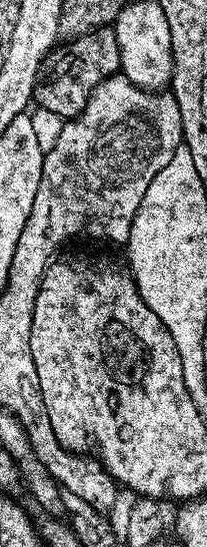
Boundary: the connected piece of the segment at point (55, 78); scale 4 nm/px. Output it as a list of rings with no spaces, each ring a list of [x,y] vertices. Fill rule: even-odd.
[[[112,25],[87,31],[85,35],[70,38],[45,55],[41,71],[37,73],[37,83],[33,89],[33,102],[47,112],[55,112],[63,120],[78,118],[91,96],[91,92],[100,87],[103,80],[121,69],[121,53],[115,40]]]

